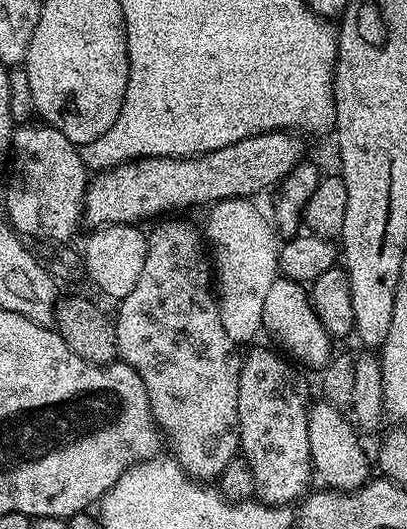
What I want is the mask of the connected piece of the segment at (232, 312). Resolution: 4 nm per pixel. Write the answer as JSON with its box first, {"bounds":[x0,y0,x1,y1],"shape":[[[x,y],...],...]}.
{"bounds":[205,199,280,343],"shape":[[[220,199],[210,206],[207,217],[207,229],[205,228],[206,240],[213,260],[213,271],[215,274],[215,294],[217,297],[217,308],[223,329],[231,337],[234,343],[249,340],[257,331],[260,332],[263,313],[264,298],[271,289],[271,285],[278,278],[278,253],[280,251],[276,230],[266,217],[252,204],[249,199]]]}

